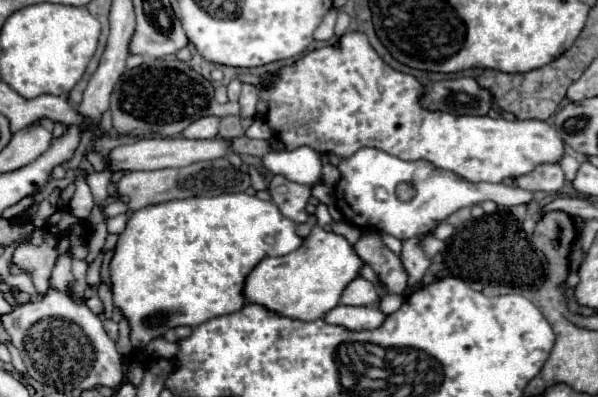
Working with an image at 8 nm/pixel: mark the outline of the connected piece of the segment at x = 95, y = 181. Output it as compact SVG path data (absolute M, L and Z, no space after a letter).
M110 172L90 174L90 176L88 176L88 184L90 184L90 188L94 190L96 204L100 204L100 202L106 198L106 186L108 186L110 180L112 180L112 174L110 174Z

